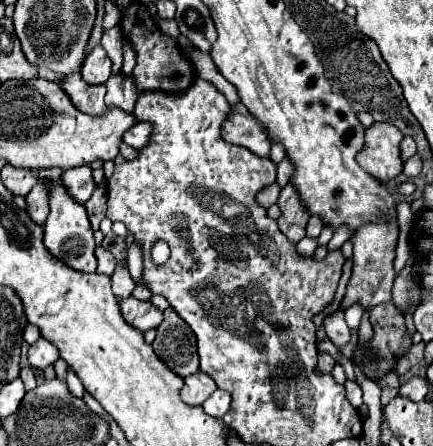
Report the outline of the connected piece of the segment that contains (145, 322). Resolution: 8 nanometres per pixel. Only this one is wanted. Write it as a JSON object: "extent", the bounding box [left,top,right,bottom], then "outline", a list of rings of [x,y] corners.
{"extent":[120,297,162,333],"outline":[[[126,297],[120,301],[120,313],[124,321],[142,333],[154,329],[162,321],[162,311],[158,311],[150,301],[138,301],[134,297]]]}

